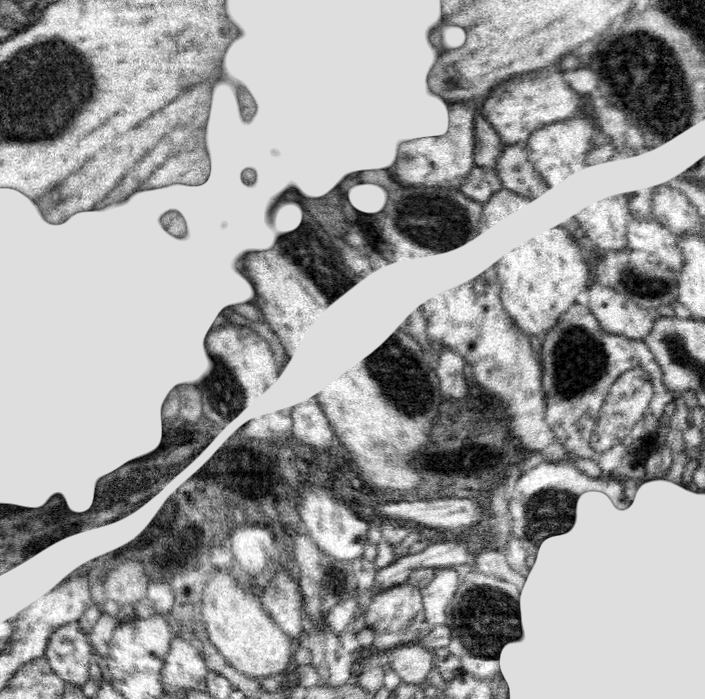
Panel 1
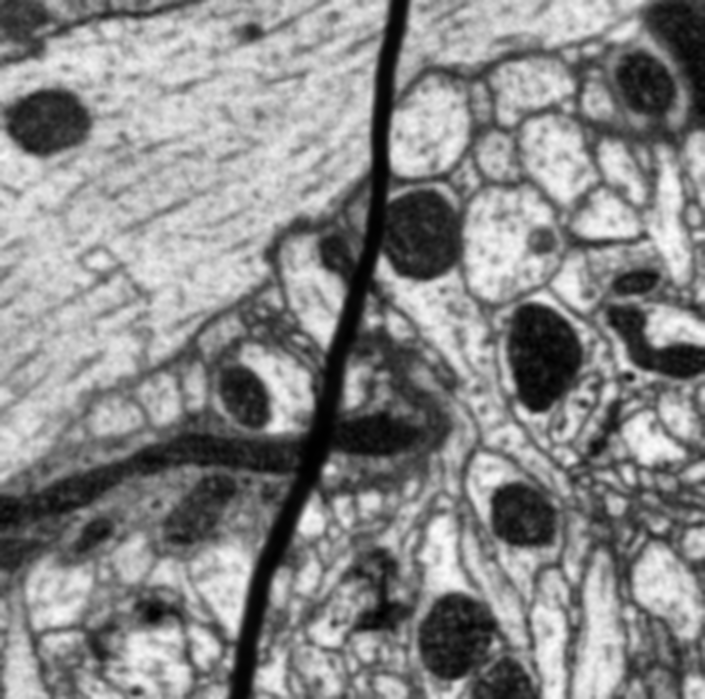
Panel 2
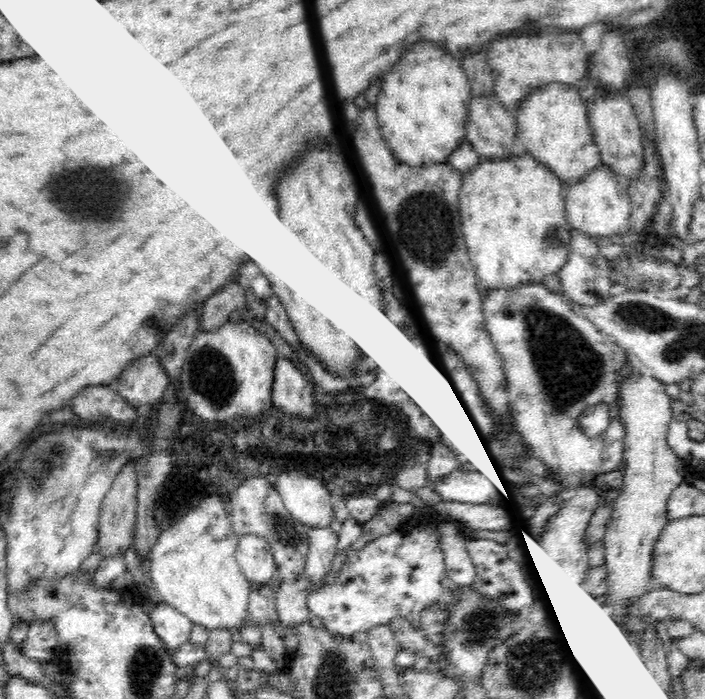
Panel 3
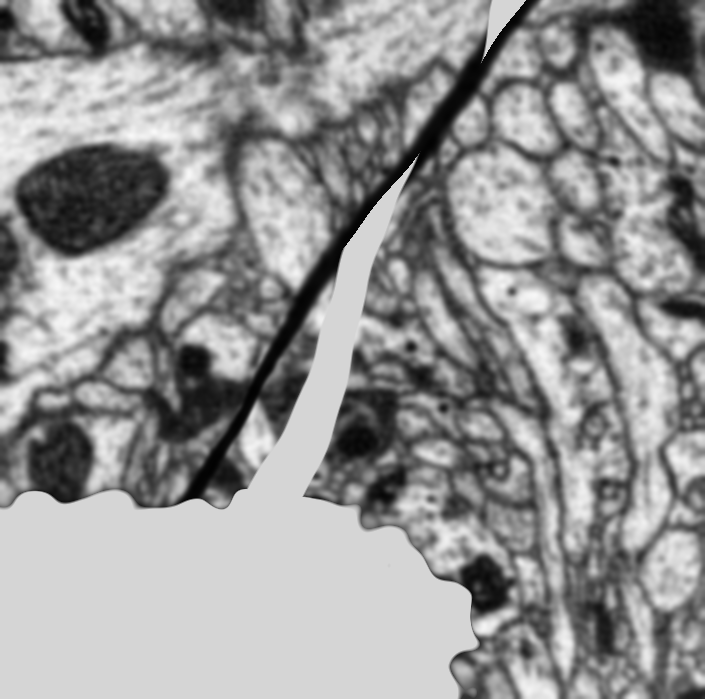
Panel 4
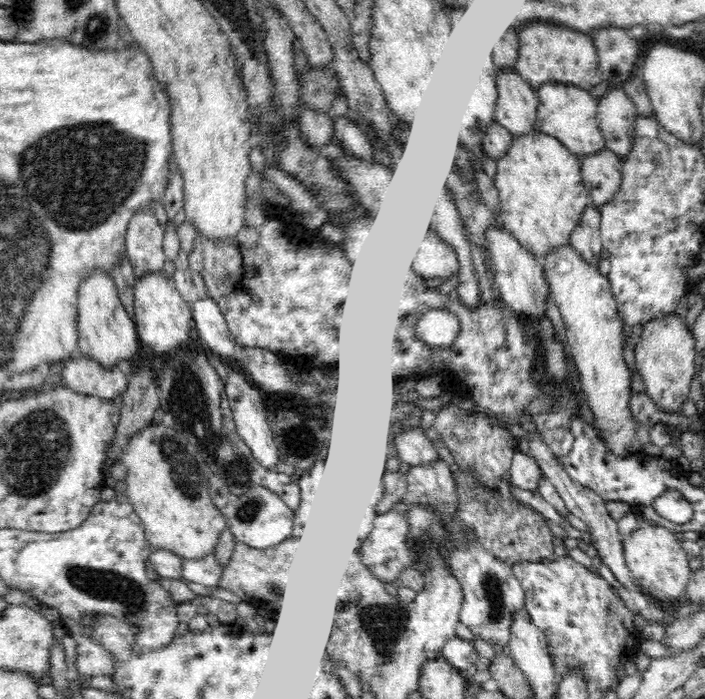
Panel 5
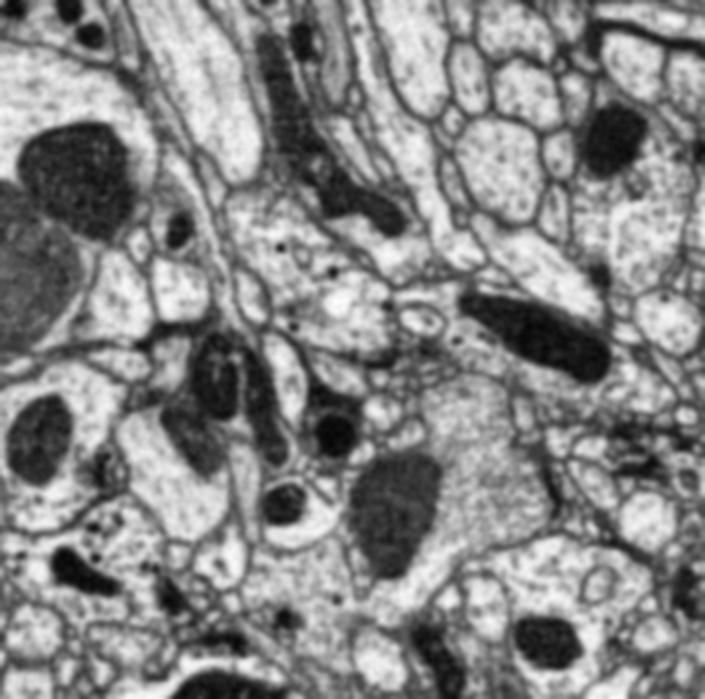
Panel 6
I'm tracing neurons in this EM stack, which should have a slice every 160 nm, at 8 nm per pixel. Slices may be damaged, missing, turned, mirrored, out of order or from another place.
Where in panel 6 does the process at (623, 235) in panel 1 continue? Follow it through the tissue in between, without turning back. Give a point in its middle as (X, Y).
(521, 89)

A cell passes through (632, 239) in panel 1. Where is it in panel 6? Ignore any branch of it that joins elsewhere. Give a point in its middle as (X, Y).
(559, 153)

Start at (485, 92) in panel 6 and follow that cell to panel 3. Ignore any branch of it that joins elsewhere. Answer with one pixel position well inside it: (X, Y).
(492, 134)

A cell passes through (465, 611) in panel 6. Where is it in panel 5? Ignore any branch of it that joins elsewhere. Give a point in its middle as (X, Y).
(528, 648)

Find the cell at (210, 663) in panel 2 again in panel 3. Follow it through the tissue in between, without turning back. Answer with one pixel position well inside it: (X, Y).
(173, 628)

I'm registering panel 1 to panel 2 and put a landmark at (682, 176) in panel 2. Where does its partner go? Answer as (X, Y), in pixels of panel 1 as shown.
(702, 184)

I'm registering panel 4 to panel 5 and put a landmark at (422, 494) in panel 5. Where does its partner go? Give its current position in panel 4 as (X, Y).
(409, 477)

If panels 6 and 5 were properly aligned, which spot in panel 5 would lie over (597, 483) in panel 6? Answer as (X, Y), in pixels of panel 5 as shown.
(592, 508)

